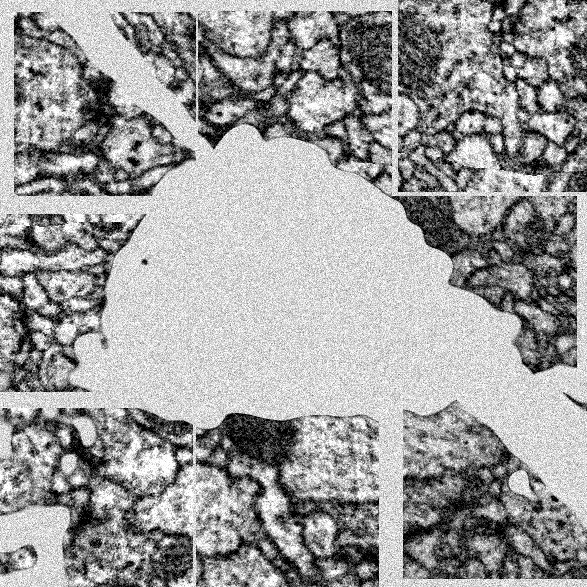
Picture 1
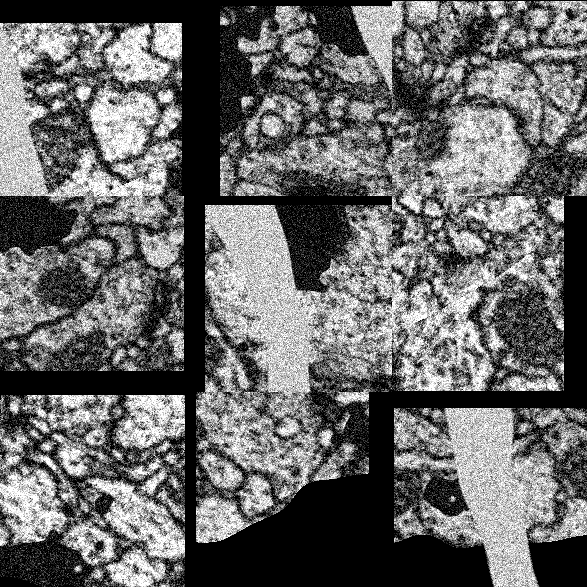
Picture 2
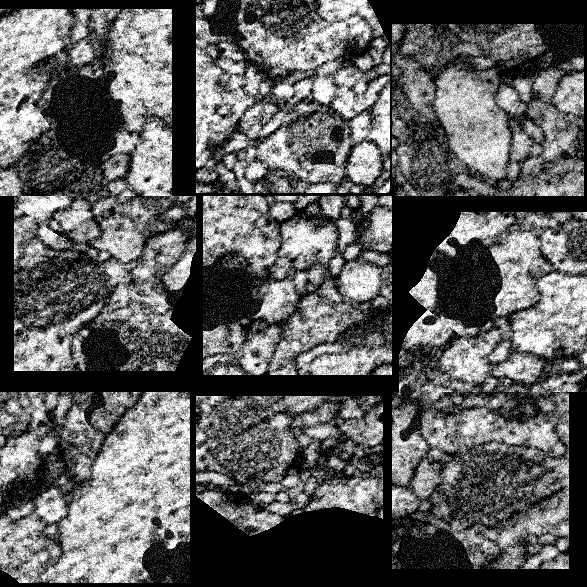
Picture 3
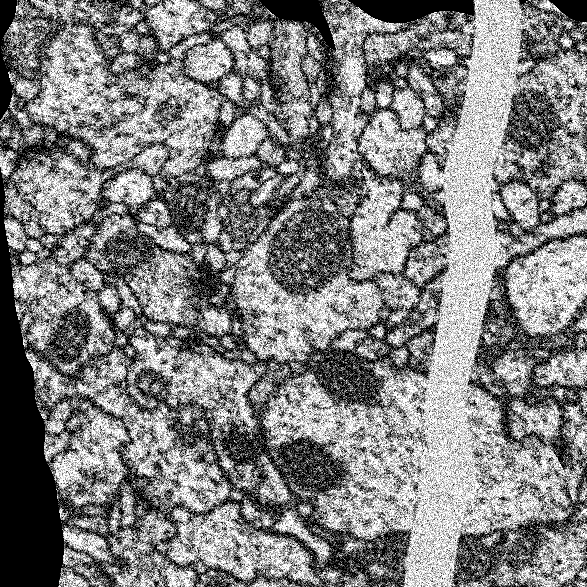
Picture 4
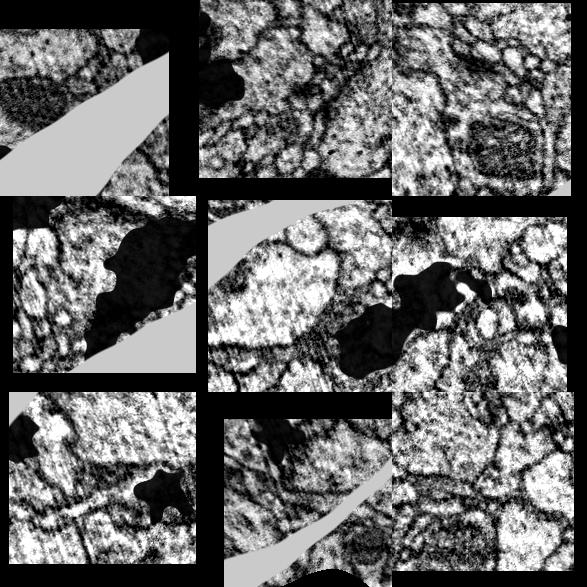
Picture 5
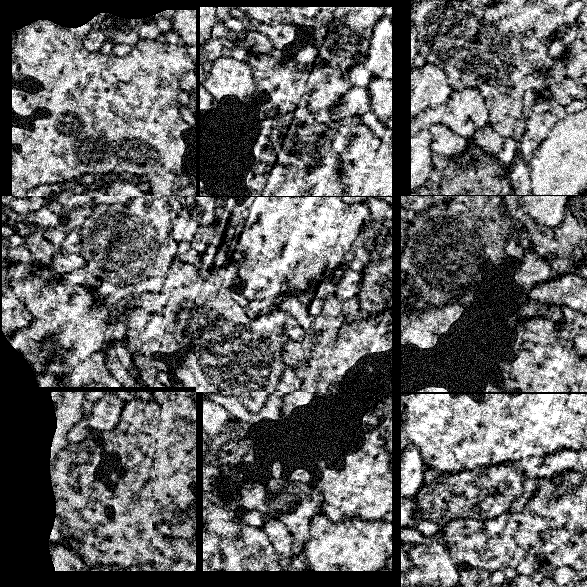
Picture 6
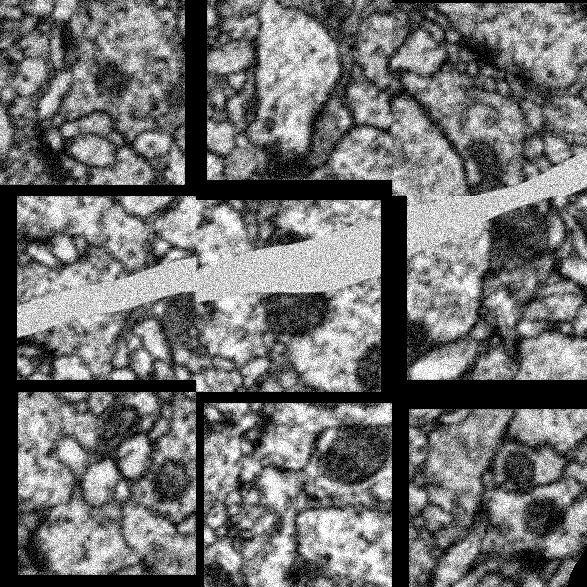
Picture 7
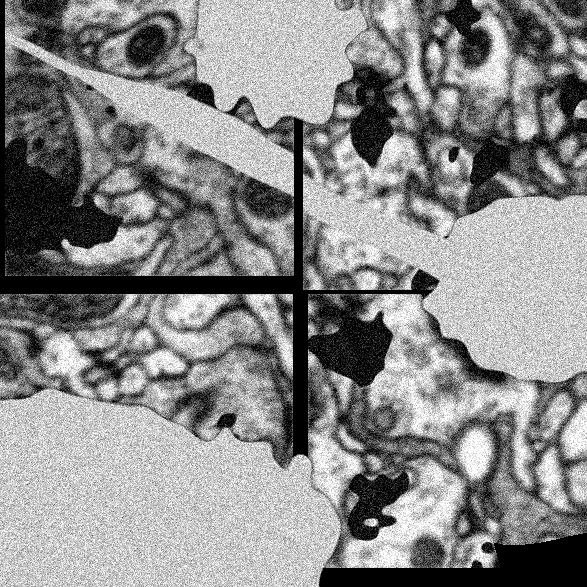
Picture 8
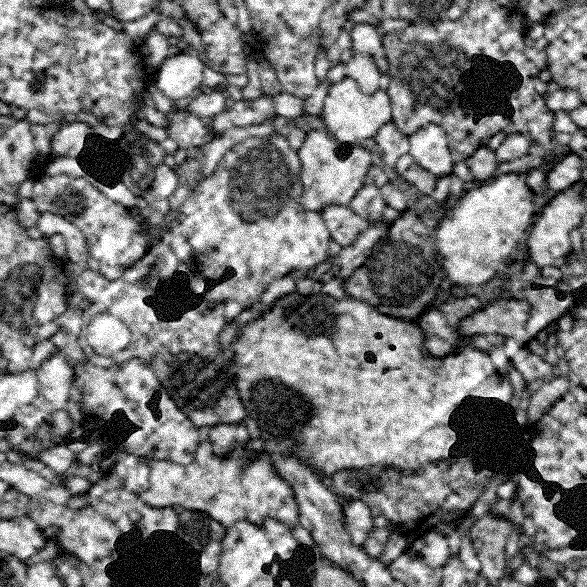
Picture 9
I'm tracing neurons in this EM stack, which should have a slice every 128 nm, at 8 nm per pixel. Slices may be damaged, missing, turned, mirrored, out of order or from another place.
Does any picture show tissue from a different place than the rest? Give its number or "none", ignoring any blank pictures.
8

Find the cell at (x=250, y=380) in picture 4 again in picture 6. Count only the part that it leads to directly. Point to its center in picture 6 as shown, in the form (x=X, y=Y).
(x=230, y=365)

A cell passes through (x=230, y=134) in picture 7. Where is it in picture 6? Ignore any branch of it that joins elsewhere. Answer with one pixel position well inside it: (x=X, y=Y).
(x=415, y=200)

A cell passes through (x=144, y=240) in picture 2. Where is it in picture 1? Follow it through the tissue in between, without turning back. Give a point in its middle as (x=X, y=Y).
(x=543, y=322)

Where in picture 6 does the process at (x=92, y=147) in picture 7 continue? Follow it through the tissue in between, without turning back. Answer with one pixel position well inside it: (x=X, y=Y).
(x=385, y=56)

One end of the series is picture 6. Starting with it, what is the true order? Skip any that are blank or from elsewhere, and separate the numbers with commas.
6, 3, 1, 9, 4, 7, 5, 2

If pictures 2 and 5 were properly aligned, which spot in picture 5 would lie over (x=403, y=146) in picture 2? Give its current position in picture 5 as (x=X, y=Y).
(x=131, y=58)

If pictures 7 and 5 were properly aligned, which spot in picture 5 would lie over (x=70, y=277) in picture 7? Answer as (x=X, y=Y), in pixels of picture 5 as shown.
(x=459, y=421)

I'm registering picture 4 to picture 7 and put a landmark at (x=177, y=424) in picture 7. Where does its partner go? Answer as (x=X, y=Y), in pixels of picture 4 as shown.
(x=190, y=250)

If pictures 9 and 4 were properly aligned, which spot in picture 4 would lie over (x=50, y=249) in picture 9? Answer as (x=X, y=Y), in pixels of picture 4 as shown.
(x=96, y=297)

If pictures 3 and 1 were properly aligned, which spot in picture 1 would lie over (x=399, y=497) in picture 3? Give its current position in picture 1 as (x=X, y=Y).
(x=225, y=461)

